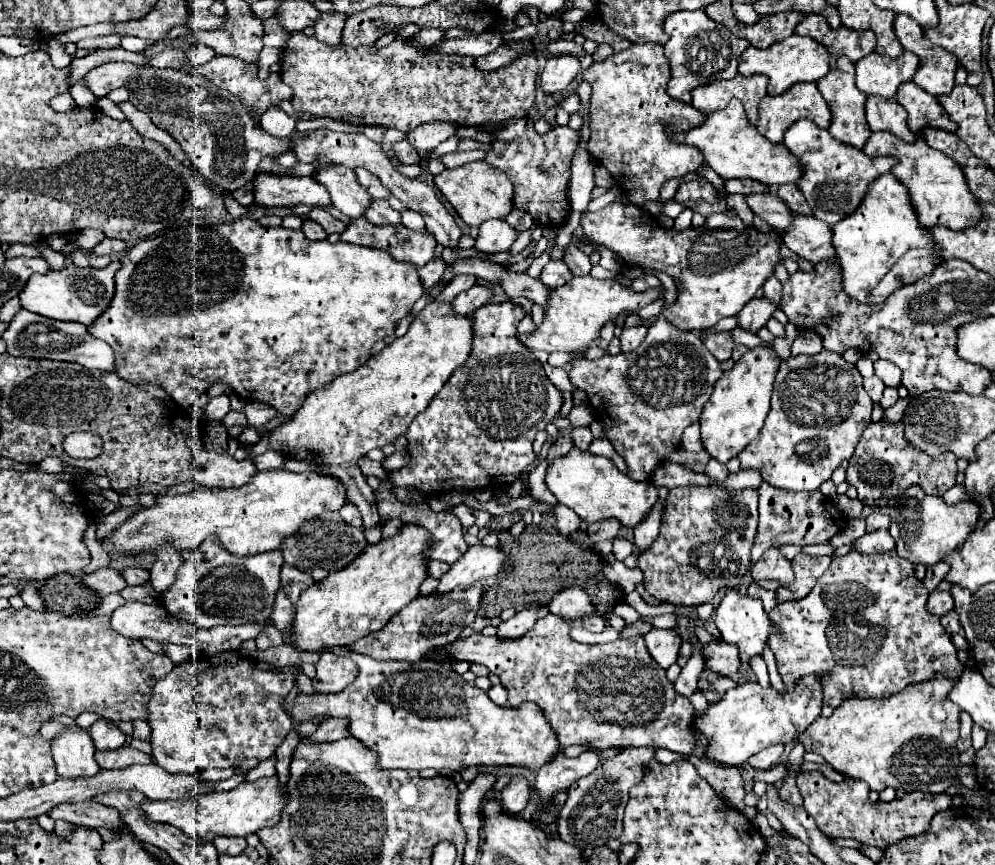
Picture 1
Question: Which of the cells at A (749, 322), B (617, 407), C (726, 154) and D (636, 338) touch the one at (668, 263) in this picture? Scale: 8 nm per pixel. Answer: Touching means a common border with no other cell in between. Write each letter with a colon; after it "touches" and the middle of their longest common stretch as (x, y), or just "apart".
A: touches (744, 305)
B: touches (676, 327)
C: apart
D: apart

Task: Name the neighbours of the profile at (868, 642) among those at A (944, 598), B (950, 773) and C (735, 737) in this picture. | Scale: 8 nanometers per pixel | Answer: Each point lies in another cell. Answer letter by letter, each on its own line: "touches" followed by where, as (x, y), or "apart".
A: touches (927, 608)
B: touches (898, 691)
C: touches (809, 674)

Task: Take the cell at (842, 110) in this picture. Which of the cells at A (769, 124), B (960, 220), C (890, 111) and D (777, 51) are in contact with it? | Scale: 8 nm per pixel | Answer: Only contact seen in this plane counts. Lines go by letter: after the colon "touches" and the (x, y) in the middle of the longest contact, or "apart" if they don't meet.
A: touches (825, 103)
B: touches (867, 140)
C: touches (865, 115)
D: touches (824, 75)

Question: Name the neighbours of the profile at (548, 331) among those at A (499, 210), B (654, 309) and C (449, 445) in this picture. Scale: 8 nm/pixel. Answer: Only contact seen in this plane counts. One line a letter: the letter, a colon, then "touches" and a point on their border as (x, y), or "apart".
A: apart
B: touches (648, 303)
C: touches (522, 343)

